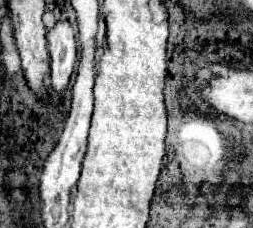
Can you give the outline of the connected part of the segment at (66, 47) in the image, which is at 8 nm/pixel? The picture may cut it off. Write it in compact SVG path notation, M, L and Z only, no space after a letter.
M58 21L48 29L48 51L52 89L64 95L76 63L76 35L68 21Z

